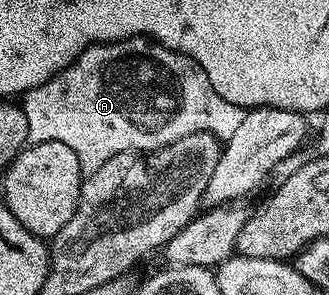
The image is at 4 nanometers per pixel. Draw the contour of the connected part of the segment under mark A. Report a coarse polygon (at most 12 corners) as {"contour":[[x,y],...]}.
{"contour":[[91,43],[20,101],[83,174],[247,110],[188,55]]}

